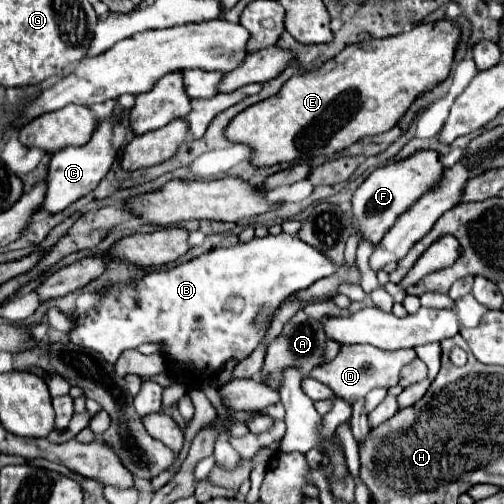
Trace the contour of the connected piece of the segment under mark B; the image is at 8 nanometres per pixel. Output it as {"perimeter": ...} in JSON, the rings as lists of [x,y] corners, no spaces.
{"perimeter":[[[285,232],[265,238],[253,238],[247,244],[235,244],[227,248],[213,248],[207,254],[193,258],[181,266],[161,272],[149,272],[145,278],[113,286],[103,294],[103,302],[97,310],[87,312],[85,320],[75,324],[69,332],[73,344],[99,352],[107,362],[115,364],[125,348],[137,348],[145,342],[165,342],[165,356],[171,362],[171,370],[183,372],[187,376],[209,376],[219,370],[229,358],[241,360],[249,356],[257,344],[263,340],[267,328],[253,324],[261,306],[277,308],[289,294],[309,288],[319,278],[335,272],[335,264],[321,250],[305,244],[297,236]]]}

